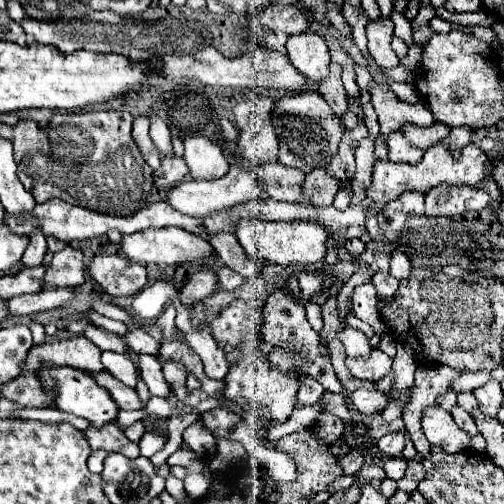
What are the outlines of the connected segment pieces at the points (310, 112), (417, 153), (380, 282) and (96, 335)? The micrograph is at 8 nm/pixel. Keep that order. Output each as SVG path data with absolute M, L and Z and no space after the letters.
M302 91L280 97L272 109L272 125L280 141L280 163L304 173L316 167L324 167L338 151L338 143L344 133L340 117L330 111L330 105L316 91Z
M398 131L388 137L388 147L390 147L388 159L394 163L418 163L422 159L422 151L414 149L408 143L408 139Z
M376 273L374 277L372 277L372 283L374 283L374 287L376 287L376 293L378 293L378 297L392 297L394 293L396 293L396 289L398 289L398 279L394 279L394 277L390 277L388 273Z
M86 323L84 335L86 335L88 339L92 339L92 341L100 347L100 351L110 351L110 349L112 349L112 351L116 351L116 353L128 353L128 345L126 345L126 341L122 339L122 335L112 333L112 331L104 329L104 327L98 327L98 325L94 325L94 323Z

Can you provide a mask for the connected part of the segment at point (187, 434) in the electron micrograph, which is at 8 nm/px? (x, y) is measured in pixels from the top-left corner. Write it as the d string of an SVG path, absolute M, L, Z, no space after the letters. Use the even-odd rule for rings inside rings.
M190 425L184 431L184 443L188 443L190 449L200 455L212 457L212 453L216 451L216 439L212 435L208 435L208 431L204 431L204 427L200 427L200 425Z

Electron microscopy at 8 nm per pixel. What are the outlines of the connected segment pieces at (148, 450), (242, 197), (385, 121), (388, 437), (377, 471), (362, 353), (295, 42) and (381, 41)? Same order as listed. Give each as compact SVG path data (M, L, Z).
M148 431L142 441L140 441L140 455L144 457L152 457L154 453L158 453L162 447L164 447L166 439L164 439L164 433L154 433L154 431Z
M230 167L230 171L216 181L182 181L178 183L174 189L168 191L166 195L166 203L170 203L176 211L184 213L184 215L194 215L194 217L202 217L208 215L212 211L220 211L220 209L228 209L236 203L244 203L250 199L264 199L266 193L262 191L256 175L248 169L248 167Z
M380 71L380 73L382 73L382 79L380 81L372 79L372 87L370 87L372 105L378 113L380 131L390 135L398 127L408 125L408 123L414 123L420 127L430 127L434 123L432 111L428 111L428 107L422 101L416 105L400 101L396 97L396 93L392 93L392 89L388 87L388 79L390 79L392 71Z
M400 431L398 433L386 433L376 443L376 447L384 455L396 455L396 457L400 457L402 455L402 449L404 449L404 435Z
M366 463L363 464L361 469L357 471L355 475L359 479L359 481L355 484L359 484L360 482L369 482L372 479L378 479L382 481L382 479L386 478L386 474L383 468L380 468L377 465L367 465Z
M344 327L344 331L338 333L338 339L344 343L348 357L368 357L372 351L368 345L368 337L352 327Z
M300 33L288 39L290 63L312 83L320 83L328 75L330 53L326 41L316 33Z
M378 17L376 21L370 21L366 27L366 37L368 37L368 51L378 67L392 69L398 65L398 57L390 47L390 41L394 37L392 19Z

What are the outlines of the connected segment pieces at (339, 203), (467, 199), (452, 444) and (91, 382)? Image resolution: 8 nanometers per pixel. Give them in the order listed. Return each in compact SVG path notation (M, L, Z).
M352 187L350 189L342 189L336 193L336 199L334 199L334 207L344 211L348 205L350 205L350 199L352 199Z
M436 185L426 193L424 207L428 217L452 217L464 211L480 211L488 207L492 197L486 191L476 191L470 185Z
M442 407L422 409L422 431L430 445L440 445L448 453L470 447L470 435L466 435Z
M44 367L38 371L38 375L48 391L56 391L56 407L58 409L62 409L66 413L74 413L78 417L84 417L96 427L116 421L118 411L120 411L116 407L116 401L108 395L108 391L104 391L96 383L96 379L92 379L92 375L88 375L84 371L70 369L70 367Z

